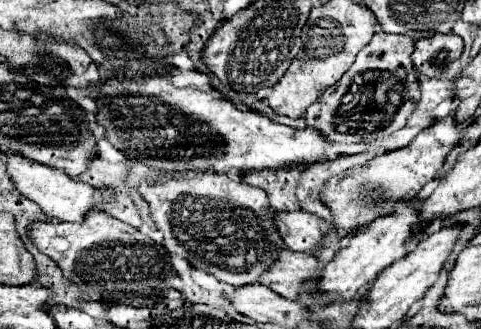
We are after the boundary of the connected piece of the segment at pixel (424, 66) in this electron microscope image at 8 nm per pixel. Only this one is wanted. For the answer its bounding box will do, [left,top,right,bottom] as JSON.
[413,34,463,76]

